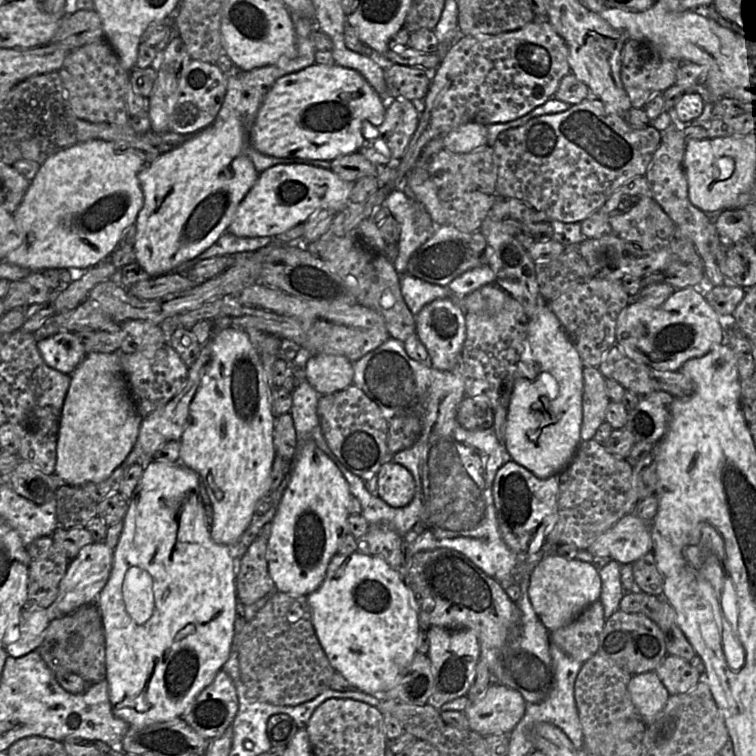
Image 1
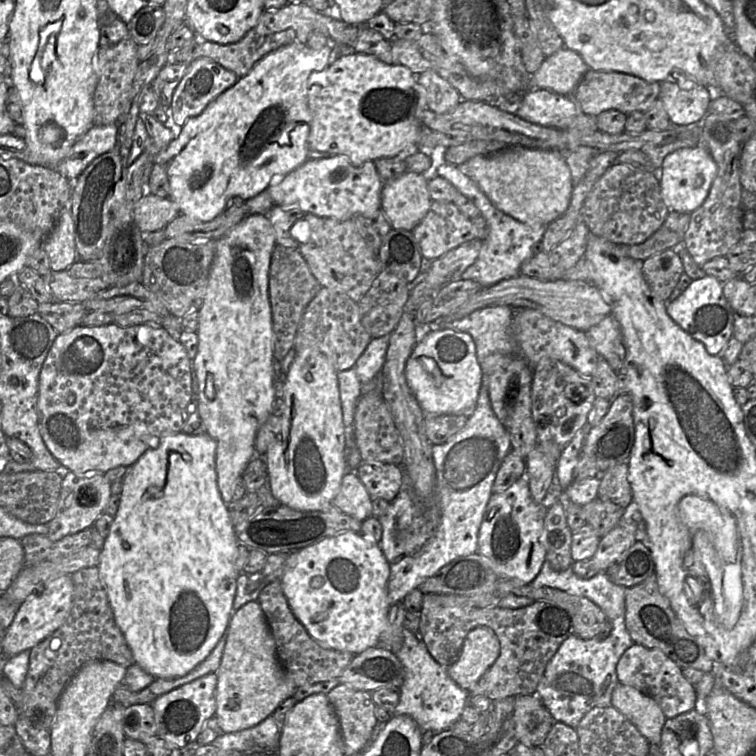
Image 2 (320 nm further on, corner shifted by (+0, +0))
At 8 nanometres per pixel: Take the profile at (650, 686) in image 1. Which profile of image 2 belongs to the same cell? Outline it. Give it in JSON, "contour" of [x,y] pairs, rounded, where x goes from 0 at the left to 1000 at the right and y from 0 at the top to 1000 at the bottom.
{"contour":[[[819,903],[811,913],[808,931],[841,960],[860,984],[873,985],[882,950],[864,923]]]}

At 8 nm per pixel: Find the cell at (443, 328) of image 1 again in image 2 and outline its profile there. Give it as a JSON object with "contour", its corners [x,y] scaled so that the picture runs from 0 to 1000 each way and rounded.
{"contour":[[[571,431],[554,442],[553,452],[537,481],[540,509],[563,549],[623,550],[631,536],[638,499],[623,443],[581,431]]]}

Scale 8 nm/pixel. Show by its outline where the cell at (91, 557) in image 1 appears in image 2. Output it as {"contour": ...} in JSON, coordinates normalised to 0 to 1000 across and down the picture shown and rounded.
{"contour":[[[83,761],[61,771],[56,780],[38,787],[25,802],[16,825],[7,836],[3,849],[5,868],[17,869],[29,861],[40,860],[70,839],[93,812],[97,780],[94,761]]]}

